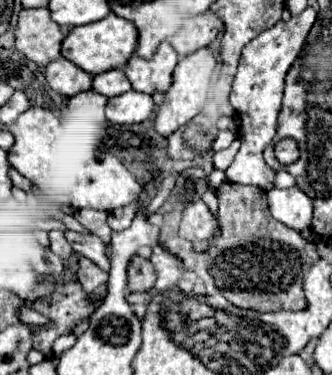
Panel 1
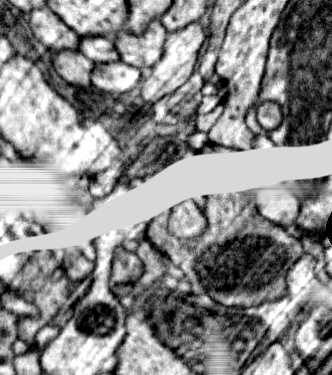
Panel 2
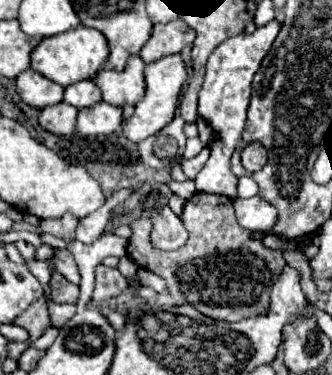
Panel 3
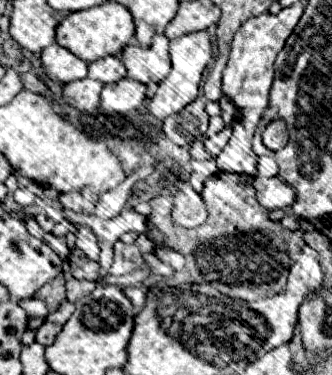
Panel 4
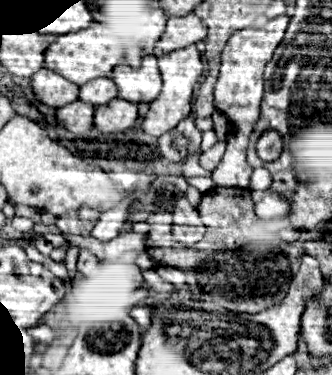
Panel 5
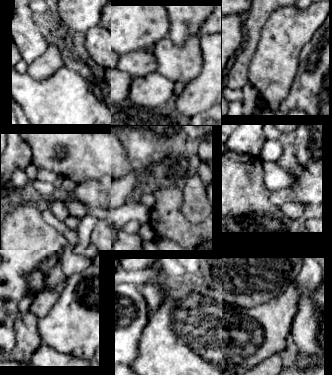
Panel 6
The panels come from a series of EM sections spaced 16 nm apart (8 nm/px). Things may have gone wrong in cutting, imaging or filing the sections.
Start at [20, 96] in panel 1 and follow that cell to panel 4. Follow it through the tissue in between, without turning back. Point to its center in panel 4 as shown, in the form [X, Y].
[7, 90]

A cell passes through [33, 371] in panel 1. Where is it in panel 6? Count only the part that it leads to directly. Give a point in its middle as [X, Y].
[27, 341]

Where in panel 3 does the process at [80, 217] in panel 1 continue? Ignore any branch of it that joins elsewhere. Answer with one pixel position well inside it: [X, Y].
[64, 228]

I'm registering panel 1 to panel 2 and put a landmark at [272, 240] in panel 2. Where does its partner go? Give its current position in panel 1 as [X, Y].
[286, 243]

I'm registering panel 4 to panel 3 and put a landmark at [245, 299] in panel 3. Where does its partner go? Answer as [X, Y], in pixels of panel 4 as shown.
[263, 279]

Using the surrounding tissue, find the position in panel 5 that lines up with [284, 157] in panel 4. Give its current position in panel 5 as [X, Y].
[279, 168]

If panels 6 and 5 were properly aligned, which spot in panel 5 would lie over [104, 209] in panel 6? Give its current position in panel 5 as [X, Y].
[87, 237]

